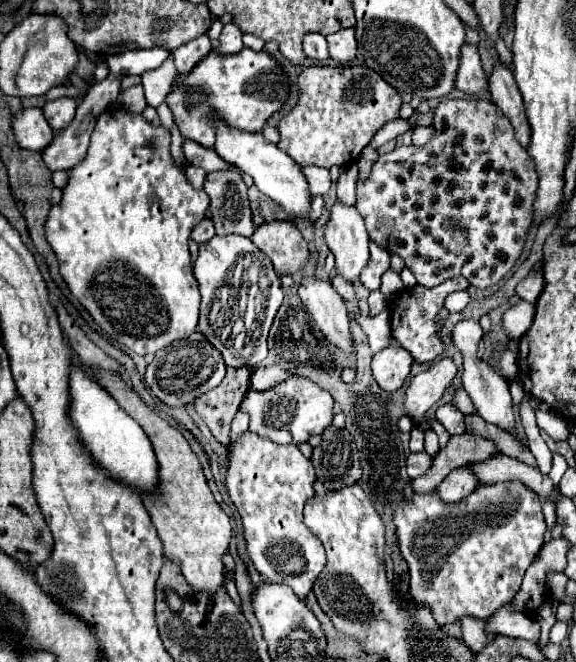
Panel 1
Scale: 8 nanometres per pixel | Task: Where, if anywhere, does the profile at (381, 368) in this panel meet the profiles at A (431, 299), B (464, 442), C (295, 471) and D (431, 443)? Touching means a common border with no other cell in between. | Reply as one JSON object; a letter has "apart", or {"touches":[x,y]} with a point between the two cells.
{"A":{"touches":[406,351]},"B":"apart","C":"apart","D":"apart"}

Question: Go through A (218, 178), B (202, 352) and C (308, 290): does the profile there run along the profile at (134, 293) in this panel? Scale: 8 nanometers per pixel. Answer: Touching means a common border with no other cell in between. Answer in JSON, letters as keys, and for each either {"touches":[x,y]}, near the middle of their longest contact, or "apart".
{"A":{"touches":[208,197]},"B":{"touches":[170,343]},"C":"apart"}

